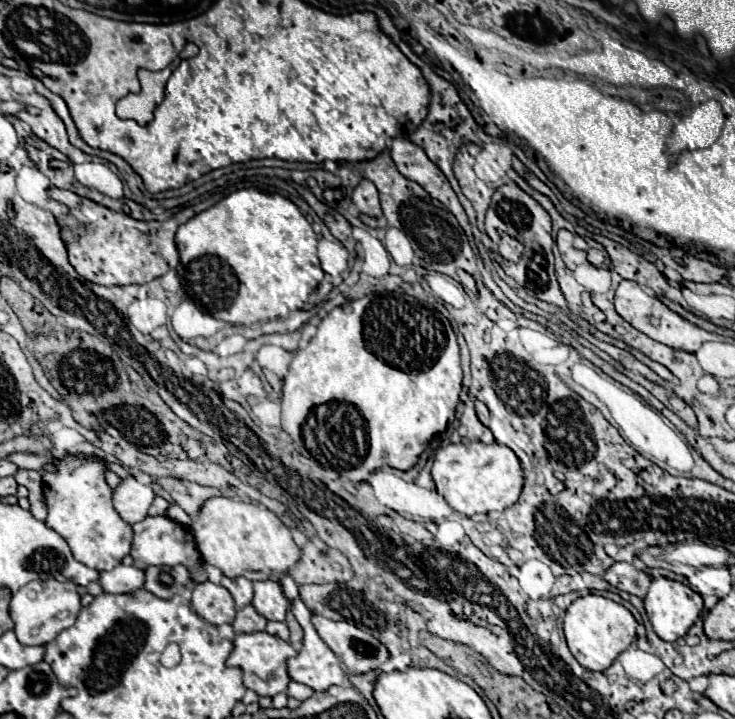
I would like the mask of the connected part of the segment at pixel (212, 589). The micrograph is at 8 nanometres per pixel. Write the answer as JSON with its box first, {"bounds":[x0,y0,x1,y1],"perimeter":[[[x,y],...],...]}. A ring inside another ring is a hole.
{"bounds":[192,582,236,626],"perimeter":[[[202,582],[194,586],[192,608],[198,612],[198,616],[214,626],[232,624],[236,616],[236,606],[230,592],[220,584],[212,582]]]}

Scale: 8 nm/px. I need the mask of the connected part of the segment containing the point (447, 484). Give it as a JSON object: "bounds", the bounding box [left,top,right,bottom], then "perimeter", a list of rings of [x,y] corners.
{"bounds":[432,440,522,516],"perimeter":[[[480,440],[476,442],[458,442],[458,444],[448,444],[440,448],[434,456],[434,466],[432,466],[432,478],[436,482],[438,492],[446,498],[446,502],[460,514],[472,516],[472,514],[486,514],[490,510],[506,510],[510,508],[522,490],[522,466],[518,456],[502,446],[502,444],[484,444]]]}

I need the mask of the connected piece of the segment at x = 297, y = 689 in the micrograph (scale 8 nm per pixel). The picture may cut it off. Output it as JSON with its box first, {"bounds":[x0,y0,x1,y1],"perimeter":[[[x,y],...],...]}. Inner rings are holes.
{"bounds":[286,680,314,700],"perimeter":[[[290,680],[288,682],[288,690],[286,690],[286,694],[290,696],[290,698],[296,698],[296,700],[308,700],[308,696],[310,694],[314,694],[314,690],[310,688],[310,686],[304,686],[304,684],[300,684],[300,682],[294,682],[294,680]]]}

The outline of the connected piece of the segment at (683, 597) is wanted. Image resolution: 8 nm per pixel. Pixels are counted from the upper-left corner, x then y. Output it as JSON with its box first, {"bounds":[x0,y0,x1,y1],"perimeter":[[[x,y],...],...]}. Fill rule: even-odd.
{"bounds":[644,576,704,642],"perimeter":[[[660,576],[660,578],[654,578],[652,580],[650,590],[648,590],[646,598],[644,598],[644,606],[646,606],[646,614],[648,614],[650,622],[652,622],[654,632],[662,640],[674,642],[680,636],[684,636],[688,632],[688,628],[696,622],[696,618],[700,616],[700,612],[704,608],[704,602],[702,602],[700,594],[696,594],[690,586]]]}

